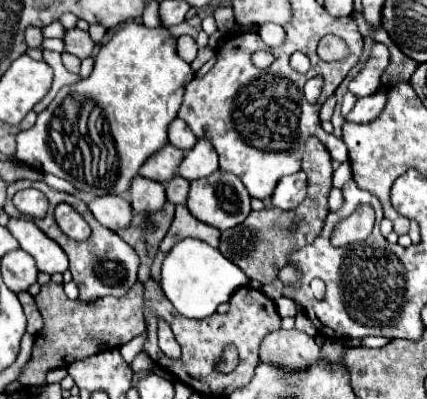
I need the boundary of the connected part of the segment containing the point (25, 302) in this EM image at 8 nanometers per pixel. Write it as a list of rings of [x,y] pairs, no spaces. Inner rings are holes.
[[[25,291],[25,293],[19,293],[17,297],[19,297],[19,301],[21,301],[23,309],[25,309],[25,317],[27,317],[27,333],[37,335],[37,333],[41,331],[41,327],[43,327],[43,319],[41,319],[41,313],[39,313],[39,309],[37,309],[33,297],[31,297],[27,291]]]

